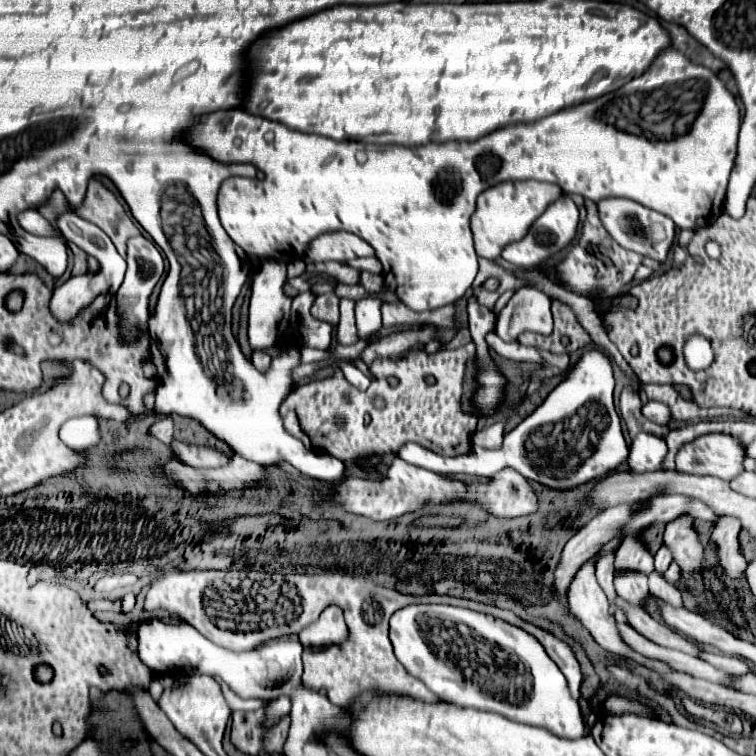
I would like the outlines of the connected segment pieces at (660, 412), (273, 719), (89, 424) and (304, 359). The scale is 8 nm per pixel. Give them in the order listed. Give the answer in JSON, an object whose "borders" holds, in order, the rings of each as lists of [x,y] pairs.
{"borders":[[[[649,400],[641,406],[641,414],[657,424],[667,424],[671,420],[671,412],[669,408],[663,404],[663,402],[657,402],[657,400]]],[[[279,696],[275,700],[271,700],[265,708],[265,720],[263,720],[263,728],[273,728],[283,716],[287,716],[291,712],[291,700],[287,696]]],[[[77,416],[67,420],[61,430],[59,438],[63,444],[71,450],[87,450],[93,448],[99,442],[99,430],[97,430],[97,420],[93,416]]],[[[303,346],[300,349],[301,362],[302,363],[312,363],[320,360],[325,360],[330,357],[330,352],[328,350],[318,350],[312,349],[307,346]]]]}

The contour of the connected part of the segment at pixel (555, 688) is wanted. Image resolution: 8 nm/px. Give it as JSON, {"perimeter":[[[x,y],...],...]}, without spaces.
{"perimeter":[[[411,604],[391,616],[391,642],[407,672],[445,702],[497,712],[519,724],[551,730],[551,734],[567,740],[583,738],[587,730],[563,672],[547,656],[541,642],[519,626],[467,608]]]}

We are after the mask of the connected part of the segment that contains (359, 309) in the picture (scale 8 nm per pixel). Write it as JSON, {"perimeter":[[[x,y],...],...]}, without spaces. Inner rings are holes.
{"perimeter":[[[363,298],[357,300],[355,306],[355,316],[357,316],[357,330],[359,330],[359,338],[369,338],[373,332],[377,332],[381,328],[381,300],[377,298]]]}

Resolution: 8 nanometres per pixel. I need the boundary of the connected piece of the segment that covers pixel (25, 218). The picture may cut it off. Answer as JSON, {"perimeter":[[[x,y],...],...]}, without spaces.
{"perimeter":[[[33,208],[25,210],[23,214],[19,214],[19,224],[23,226],[23,230],[27,230],[31,234],[39,234],[39,236],[53,234],[53,228],[49,226],[49,222]]]}

